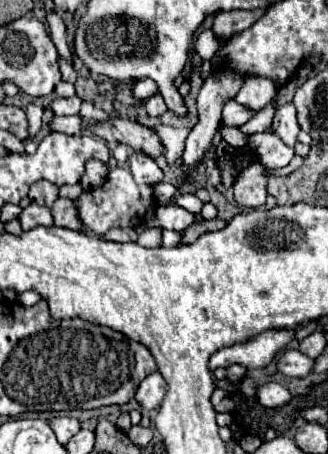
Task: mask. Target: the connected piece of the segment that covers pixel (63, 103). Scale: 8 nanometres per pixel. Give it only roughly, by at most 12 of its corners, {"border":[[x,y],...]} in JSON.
{"border":[[77,95],[59,97],[49,103],[55,115],[77,115],[81,101]]}

